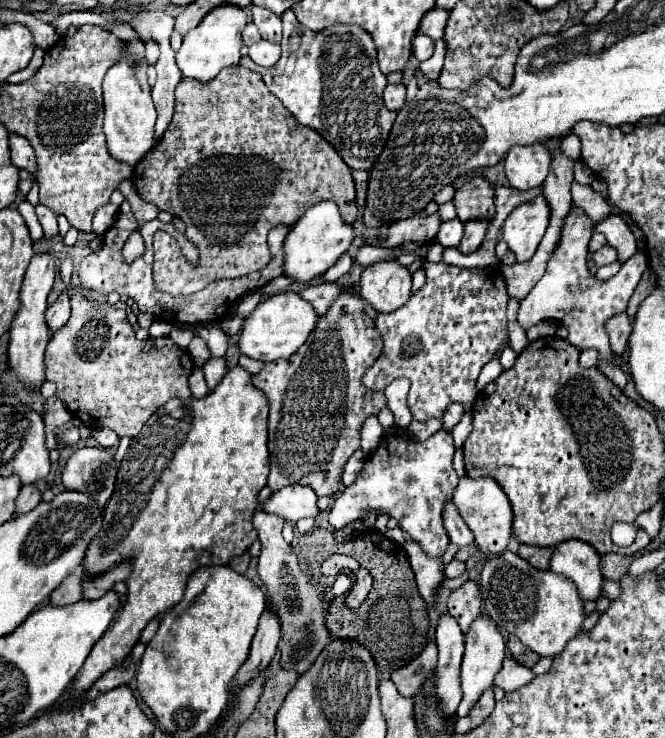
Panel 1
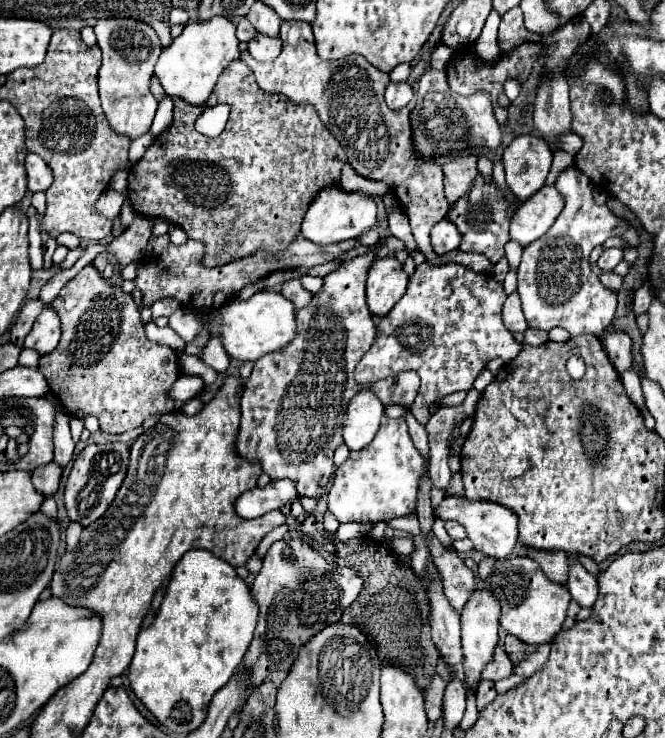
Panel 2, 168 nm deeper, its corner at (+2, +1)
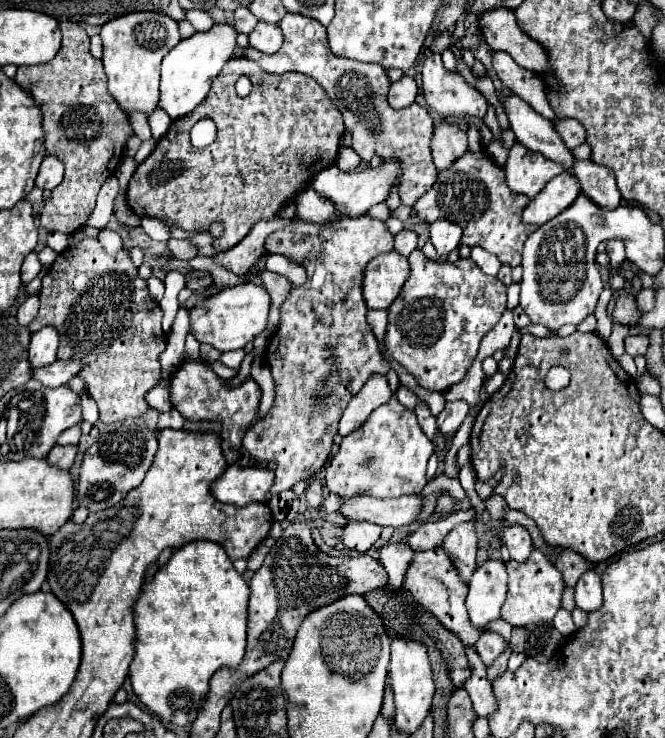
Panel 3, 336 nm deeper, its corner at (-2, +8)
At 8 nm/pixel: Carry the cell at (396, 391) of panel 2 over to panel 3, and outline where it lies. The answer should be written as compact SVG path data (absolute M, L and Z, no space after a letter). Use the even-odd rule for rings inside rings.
M368 215L348 221L344 217L338 219L334 225L318 227L310 223L302 223L300 219L294 219L294 225L284 231L272 233L272 237L266 241L266 249L270 253L282 253L288 259L300 263L306 267L308 281L302 287L294 287L290 297L280 307L280 325L276 333L270 337L266 359L274 377L274 403L266 417L258 419L244 435L242 447L258 461L274 461L276 467L276 481L274 489L270 489L270 497L292 489L298 481L308 481L312 475L316 475L330 451L332 451L332 439L338 433L338 421L352 399L354 393L366 383L366 377L370 373L382 373L386 375L390 371L388 361L380 355L378 341L374 337L374 331L370 329L366 321L368 307L364 303L362 295L362 279L366 265L386 253L392 251L394 237L386 229L382 221L370 219Z

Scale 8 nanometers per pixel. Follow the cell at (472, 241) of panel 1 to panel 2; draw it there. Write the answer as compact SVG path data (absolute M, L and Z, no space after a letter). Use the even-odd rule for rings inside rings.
M478 174L470 192L466 192L466 196L462 196L462 200L458 200L458 204L454 204L454 208L450 208L448 214L446 214L446 220L456 224L458 232L462 234L462 242L460 242L458 250L462 250L462 252L480 252L492 264L496 264L500 258L504 258L504 244L510 240L508 222L510 222L514 210L518 210L518 206L520 206L520 200L514 200L510 204L504 198L502 190L498 190L494 180L486 182L482 178L482 174Z

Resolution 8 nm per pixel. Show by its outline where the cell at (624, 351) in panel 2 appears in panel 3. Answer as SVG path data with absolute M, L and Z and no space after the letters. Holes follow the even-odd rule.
M628 335L626 337L626 353L628 355L644 355L648 349L648 339L644 335Z

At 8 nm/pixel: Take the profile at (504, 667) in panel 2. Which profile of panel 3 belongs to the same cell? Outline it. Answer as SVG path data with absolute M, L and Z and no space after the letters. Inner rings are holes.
M486 631L480 635L480 639L476 641L476 649L478 649L478 655L482 657L482 661L486 663L486 667L490 667L504 651L506 651L506 641L494 633L494 631Z

